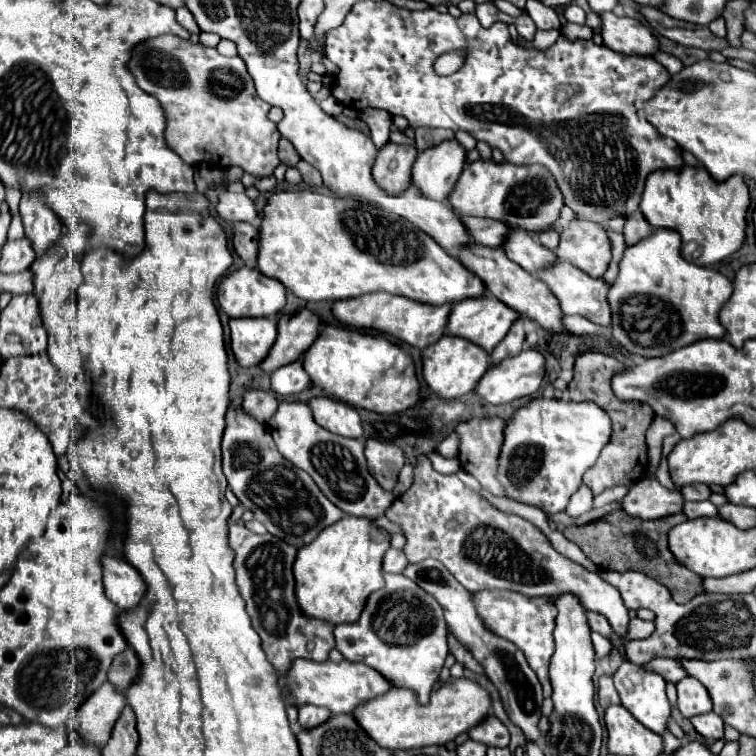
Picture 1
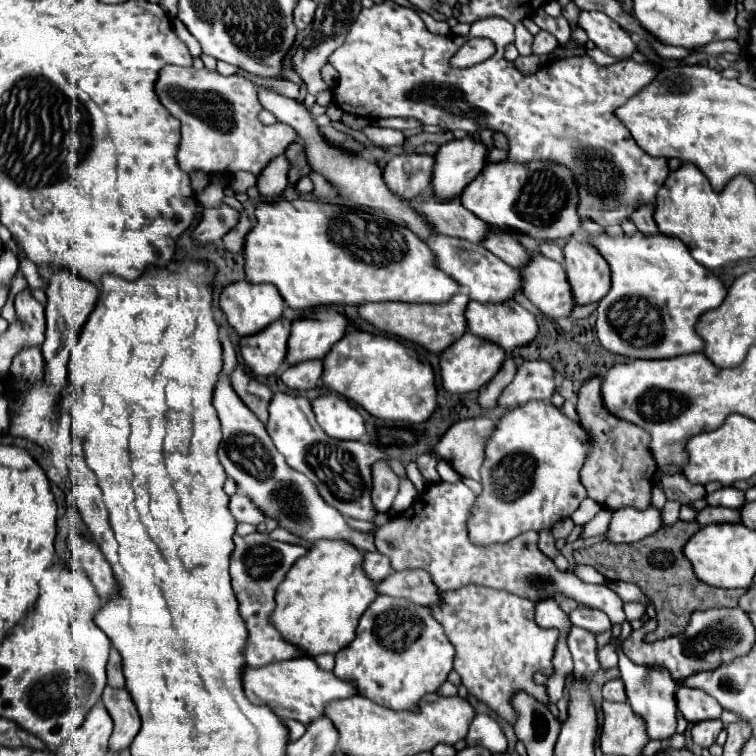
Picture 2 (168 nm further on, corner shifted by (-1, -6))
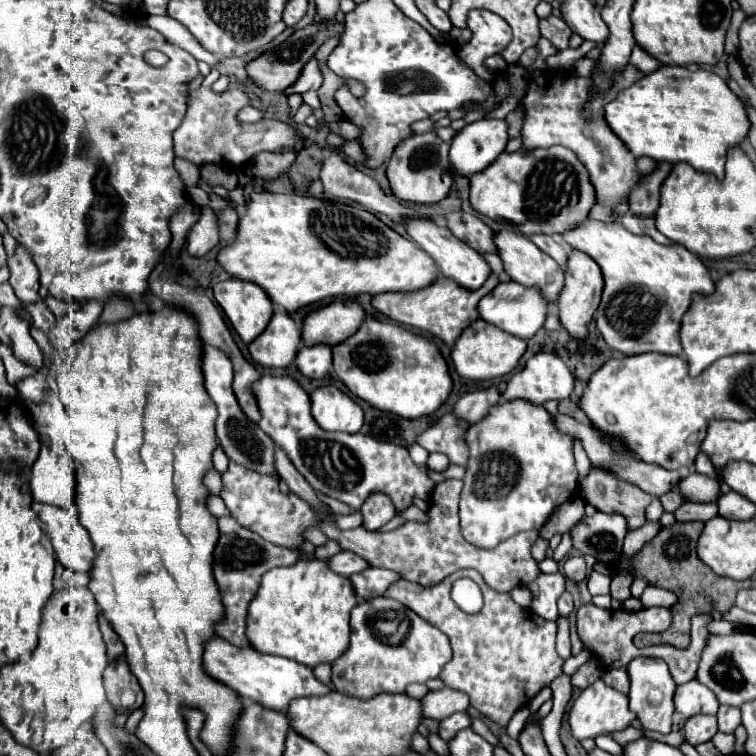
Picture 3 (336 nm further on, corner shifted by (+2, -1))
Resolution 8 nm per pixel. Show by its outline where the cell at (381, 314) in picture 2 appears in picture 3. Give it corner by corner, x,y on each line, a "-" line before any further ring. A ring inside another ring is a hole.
495,272
489,274
487,282
479,290
465,290
463,286
457,286
457,282
453,282
451,278
439,276
433,284
429,284
427,288
415,290
415,292
385,292
385,294
379,294
379,296
373,298
373,306
381,314
385,314
387,318
391,318
399,324
429,332
429,334
441,338
447,346
453,346
455,340
461,336
461,332
473,320
479,318
479,312
477,312
479,300
485,294
489,294
497,284
499,284
499,278
497,278

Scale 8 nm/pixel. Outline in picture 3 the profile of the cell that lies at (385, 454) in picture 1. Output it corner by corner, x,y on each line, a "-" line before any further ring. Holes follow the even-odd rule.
371,494
363,502
359,512
363,516
361,526
369,532
377,532
381,526
385,526
395,516
395,506
385,494

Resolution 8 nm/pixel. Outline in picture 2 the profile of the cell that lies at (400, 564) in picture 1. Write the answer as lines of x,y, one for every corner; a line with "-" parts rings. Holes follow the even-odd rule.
366,553
364,555
364,571
368,571
368,577
376,583
384,581
388,573
394,573
390,559
384,557
382,553

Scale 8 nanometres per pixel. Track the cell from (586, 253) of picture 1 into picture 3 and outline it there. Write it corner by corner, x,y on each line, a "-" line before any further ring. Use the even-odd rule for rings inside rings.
571,250
567,268
565,268
565,284
557,298
557,310
559,310
561,326
569,332
569,336
573,336
579,342
583,342
589,334
589,324
593,320
593,314
599,308
601,292
603,292
601,268
587,254
581,254
579,250

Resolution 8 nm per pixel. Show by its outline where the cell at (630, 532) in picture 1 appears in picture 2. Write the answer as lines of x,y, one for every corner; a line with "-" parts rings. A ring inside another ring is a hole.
676,521
674,525
660,527
660,531
656,531
654,535
638,543
612,543
604,539
592,547
574,551
574,561
592,565
608,581
626,581
626,583
638,585
642,593
652,599
656,607
656,621
658,621
656,631
650,633
646,641
664,639
668,635
680,633
682,627
686,627
692,611
698,611
698,609
704,611
712,607
736,607
738,597
744,593
744,589
720,589
696,579
692,565
682,555
682,545
698,529
700,529
698,523

